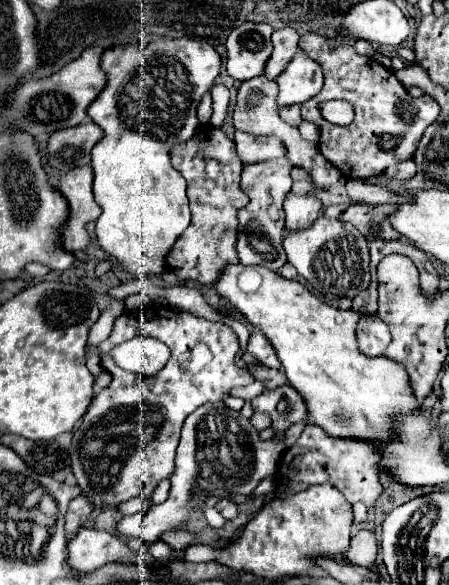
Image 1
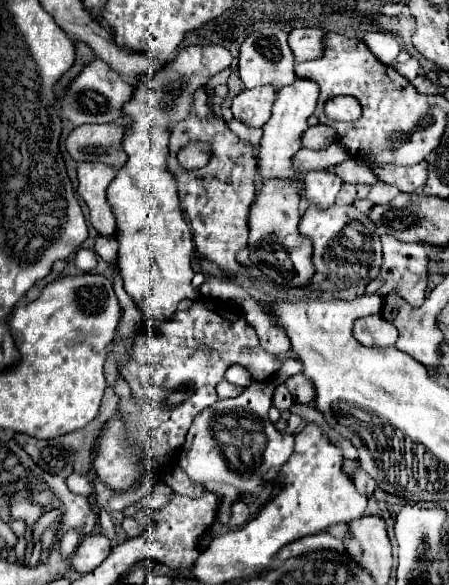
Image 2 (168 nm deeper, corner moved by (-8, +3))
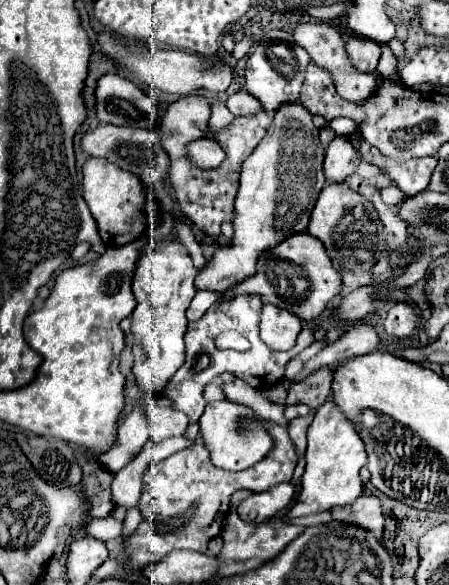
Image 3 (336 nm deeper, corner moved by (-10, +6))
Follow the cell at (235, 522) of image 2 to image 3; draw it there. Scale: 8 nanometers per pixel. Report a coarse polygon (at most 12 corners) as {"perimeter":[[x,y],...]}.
{"perimeter":[[284,482],[248,496],[236,512],[244,522],[266,522],[288,508],[296,494]]}

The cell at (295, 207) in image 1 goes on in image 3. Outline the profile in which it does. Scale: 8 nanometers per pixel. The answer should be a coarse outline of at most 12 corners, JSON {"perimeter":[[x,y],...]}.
{"perimeter":[[336,136],[324,158],[328,182],[344,182],[362,156],[348,136]]}

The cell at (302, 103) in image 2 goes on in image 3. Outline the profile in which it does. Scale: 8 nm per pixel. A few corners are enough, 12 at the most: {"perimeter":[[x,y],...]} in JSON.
{"perimeter":[[284,104],[242,166],[234,238],[198,272],[224,294],[306,230],[324,148]]}

